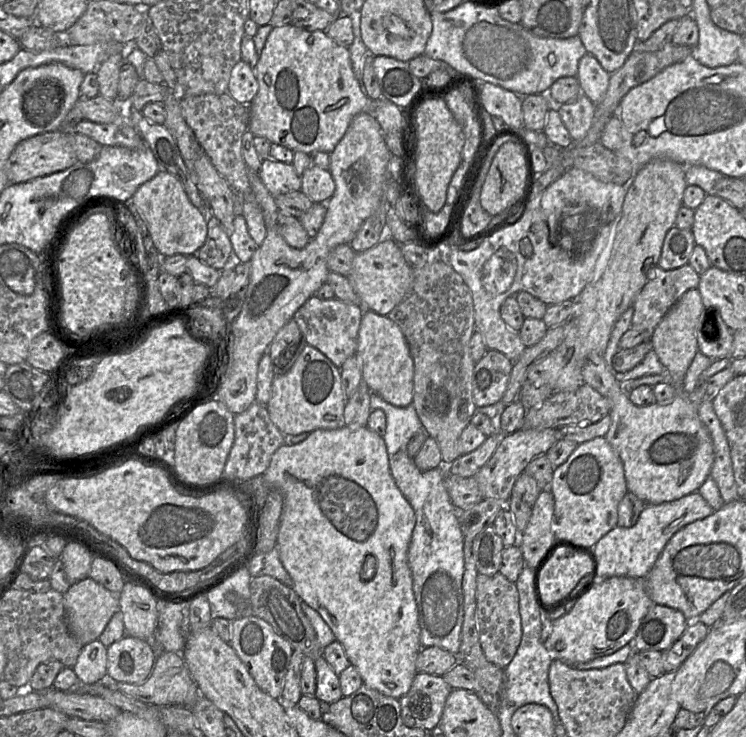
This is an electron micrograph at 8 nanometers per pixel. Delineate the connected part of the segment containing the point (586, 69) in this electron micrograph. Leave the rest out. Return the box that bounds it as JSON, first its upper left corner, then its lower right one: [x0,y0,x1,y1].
[577,53,611,105]

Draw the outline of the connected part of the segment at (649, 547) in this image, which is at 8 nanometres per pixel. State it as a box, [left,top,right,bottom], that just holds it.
[594,491,714,579]

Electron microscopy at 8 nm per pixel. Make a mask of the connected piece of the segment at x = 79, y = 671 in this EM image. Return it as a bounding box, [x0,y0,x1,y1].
[73,639,107,684]

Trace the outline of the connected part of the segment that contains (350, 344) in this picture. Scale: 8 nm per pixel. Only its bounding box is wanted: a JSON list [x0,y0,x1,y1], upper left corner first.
[293,295,363,368]

